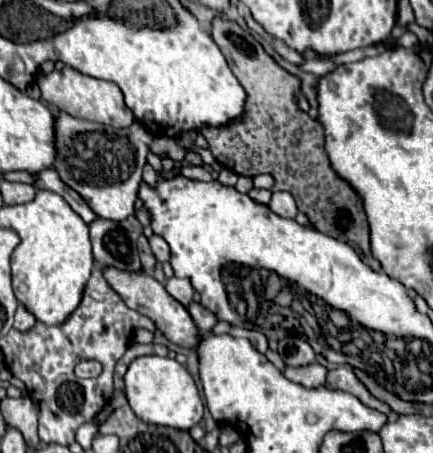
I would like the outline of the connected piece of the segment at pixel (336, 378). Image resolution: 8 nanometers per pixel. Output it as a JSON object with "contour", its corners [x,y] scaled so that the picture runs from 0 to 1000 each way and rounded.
{"contour":[[[813,810],[767,815],[767,819],[758,823],[753,850],[758,850],[762,859],[785,859],[785,863],[813,868],[813,872],[827,876],[845,898],[859,898],[859,903],[882,907],[882,912],[896,912],[896,907],[901,907],[901,898],[896,898],[891,890],[882,890],[878,881],[868,881],[868,876],[841,854],[841,845],[831,845],[831,837],[818,828]]]}

